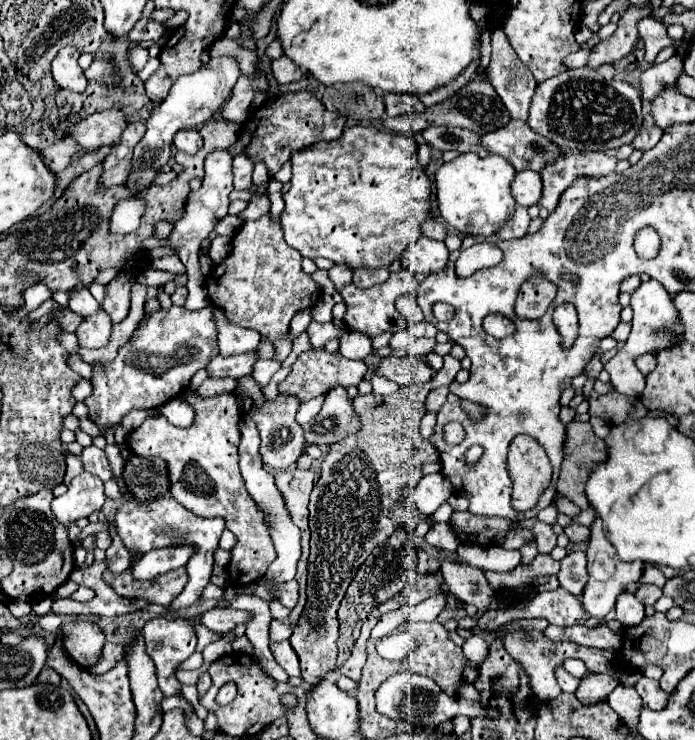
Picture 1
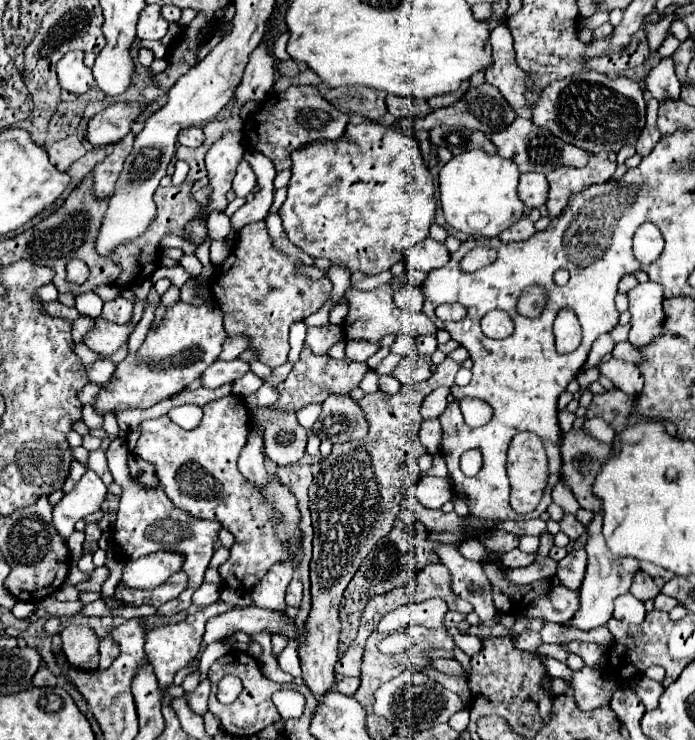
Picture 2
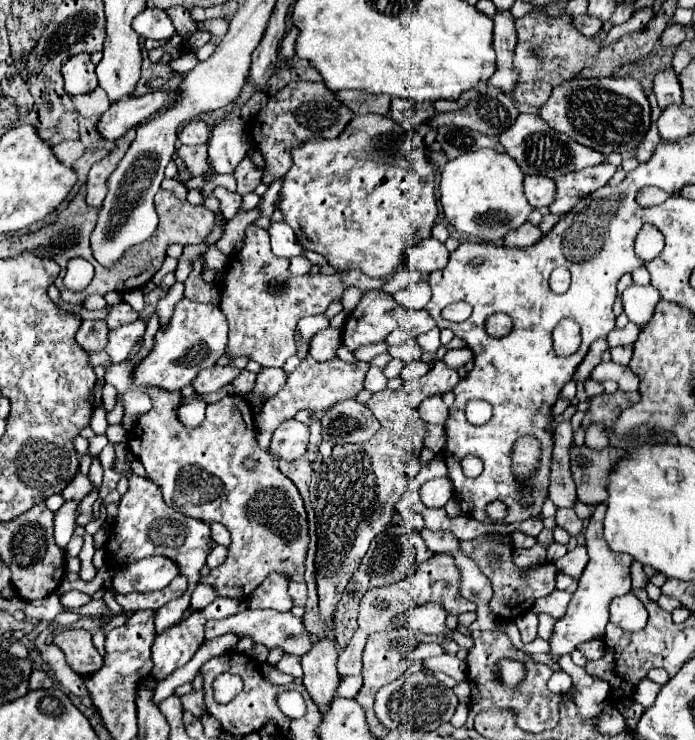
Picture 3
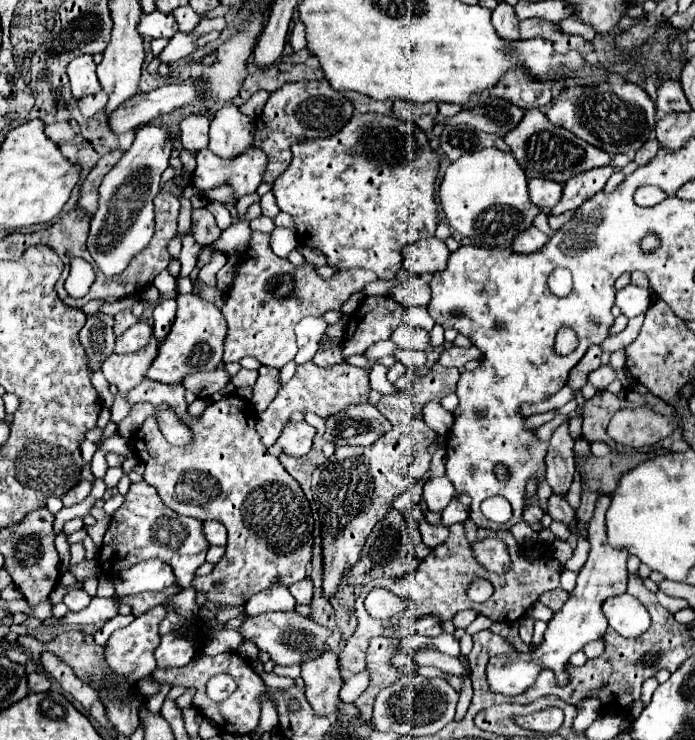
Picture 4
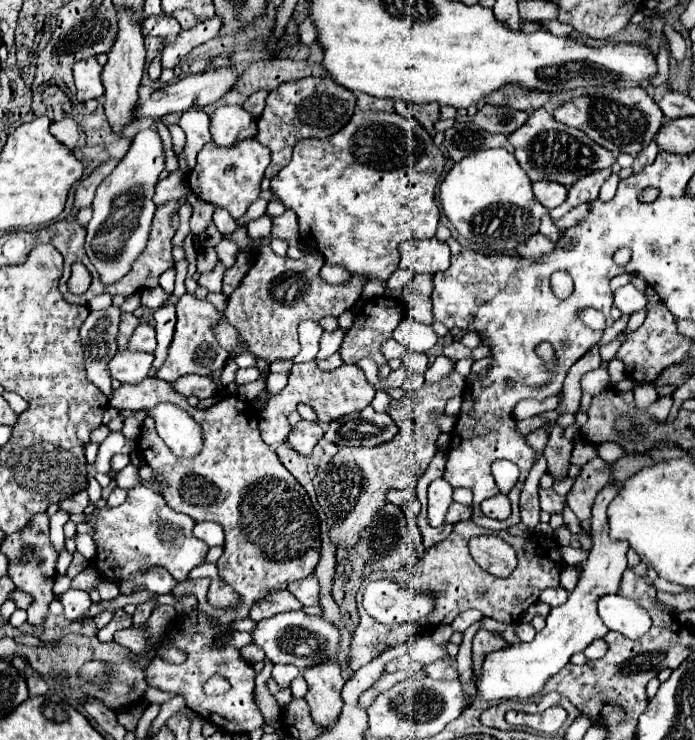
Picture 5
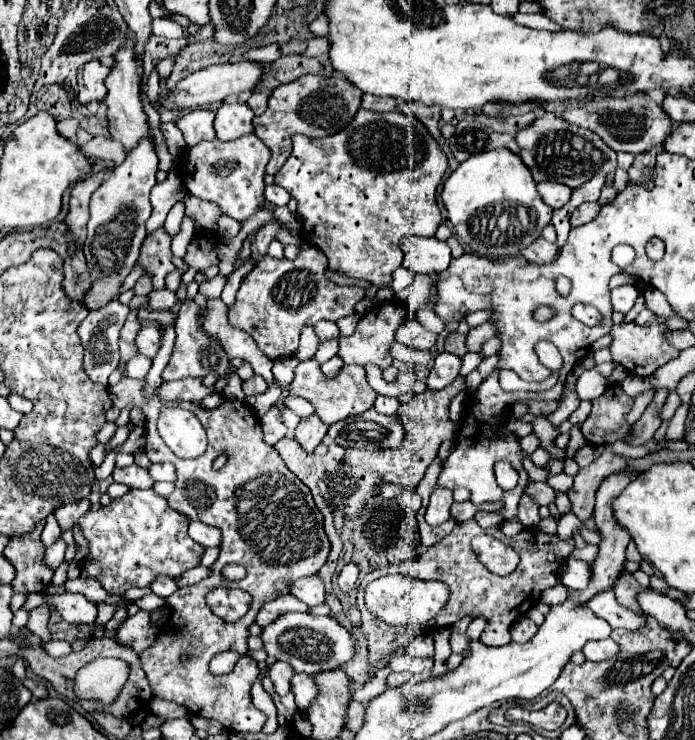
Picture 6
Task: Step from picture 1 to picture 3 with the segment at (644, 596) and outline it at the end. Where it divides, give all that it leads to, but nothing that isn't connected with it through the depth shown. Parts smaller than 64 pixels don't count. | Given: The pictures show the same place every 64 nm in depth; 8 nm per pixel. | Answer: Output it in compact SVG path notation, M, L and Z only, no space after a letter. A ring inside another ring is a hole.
M634 562L632 564L632 588L634 590L644 590L646 584L648 584L648 576L644 574L642 564L640 562Z

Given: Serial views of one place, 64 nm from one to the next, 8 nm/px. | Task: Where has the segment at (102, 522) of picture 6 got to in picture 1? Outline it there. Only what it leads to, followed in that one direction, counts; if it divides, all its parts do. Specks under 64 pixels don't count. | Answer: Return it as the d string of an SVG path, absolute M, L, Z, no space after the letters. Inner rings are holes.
M114 444L114 446L106 446L104 448L108 460L110 460L110 466L112 466L112 474L118 476L118 486L120 490L124 492L126 496L126 502L124 506L120 508L118 516L116 516L116 530L118 534L122 536L126 548L130 552L140 552L140 554L146 554L154 548L162 548L162 546L176 546L176 544L192 544L196 546L196 554L188 560L186 568L188 568L188 584L186 584L186 594L180 594L170 606L180 610L180 608L186 608L186 606L192 606L196 604L200 598L202 598L202 592L204 588L208 586L210 582L210 576L212 576L212 566L214 566L214 550L218 548L218 540L222 536L222 530L224 530L224 520L218 516L218 518L202 518L202 516L196 516L192 512L188 512L184 506L180 506L176 500L168 500L166 496L158 498L158 500L152 500L148 504L140 504L138 500L134 500L128 490L126 490L126 484L122 480L122 470L124 470L124 458L120 456L120 444Z

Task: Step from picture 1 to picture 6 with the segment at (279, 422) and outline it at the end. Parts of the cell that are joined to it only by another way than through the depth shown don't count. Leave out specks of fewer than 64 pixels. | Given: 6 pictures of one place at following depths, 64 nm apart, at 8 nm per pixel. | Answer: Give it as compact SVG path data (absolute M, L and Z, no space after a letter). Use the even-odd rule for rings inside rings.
M312 414L310 418L300 420L300 424L294 430L294 438L306 452L314 452L314 448L322 442L326 432L328 432L328 426L324 426L324 422L318 420L316 414Z

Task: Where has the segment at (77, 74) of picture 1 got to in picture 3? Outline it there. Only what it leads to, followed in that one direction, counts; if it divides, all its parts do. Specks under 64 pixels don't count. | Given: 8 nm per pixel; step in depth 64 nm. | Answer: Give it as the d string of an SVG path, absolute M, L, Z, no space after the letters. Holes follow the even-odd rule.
M86 52L76 54L70 60L66 60L62 66L62 76L64 76L64 90L70 96L88 94L98 86L94 64L90 62L90 54Z

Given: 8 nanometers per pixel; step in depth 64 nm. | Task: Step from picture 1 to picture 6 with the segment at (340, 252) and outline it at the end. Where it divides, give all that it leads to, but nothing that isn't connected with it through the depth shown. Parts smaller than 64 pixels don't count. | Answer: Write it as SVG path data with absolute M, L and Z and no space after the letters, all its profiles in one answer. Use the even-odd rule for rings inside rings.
M360 108L348 128L334 136L294 136L292 156L274 176L274 182L288 190L296 200L298 214L302 218L300 236L304 242L314 244L326 254L328 266L332 270L340 270L350 278L367 280L383 287L391 284L392 272L402 264L402 250L398 246L400 238L408 234L436 234L436 228L442 222L440 208L436 204L436 188L442 182L446 168L446 154L418 118L406 116L398 110L378 114Z

